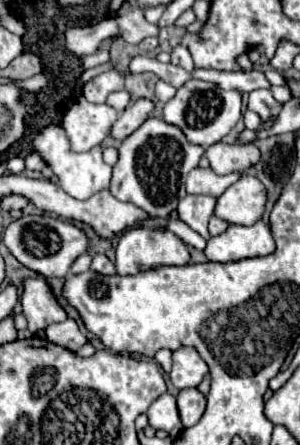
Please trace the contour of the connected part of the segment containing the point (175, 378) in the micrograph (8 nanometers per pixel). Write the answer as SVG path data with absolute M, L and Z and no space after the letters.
M181 346L173 352L173 370L171 370L171 382L175 388L195 388L203 380L203 376L209 372L205 360L199 356L199 352L193 346Z

